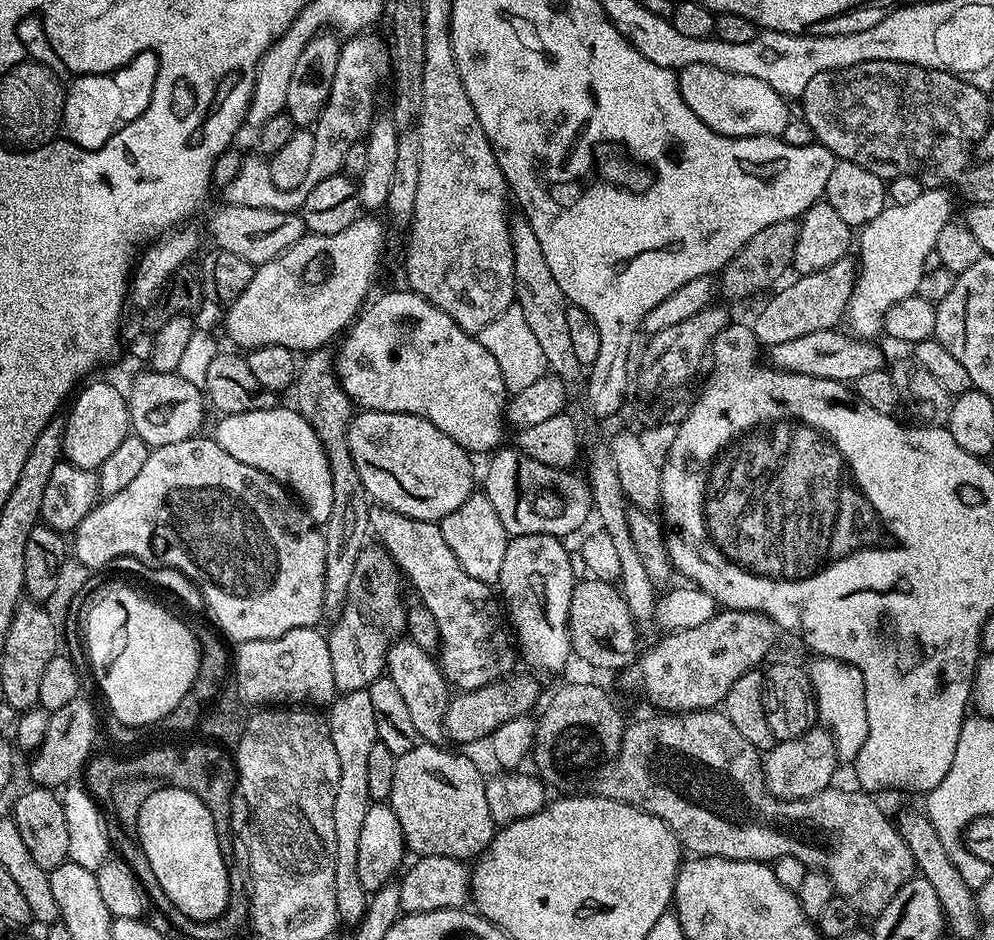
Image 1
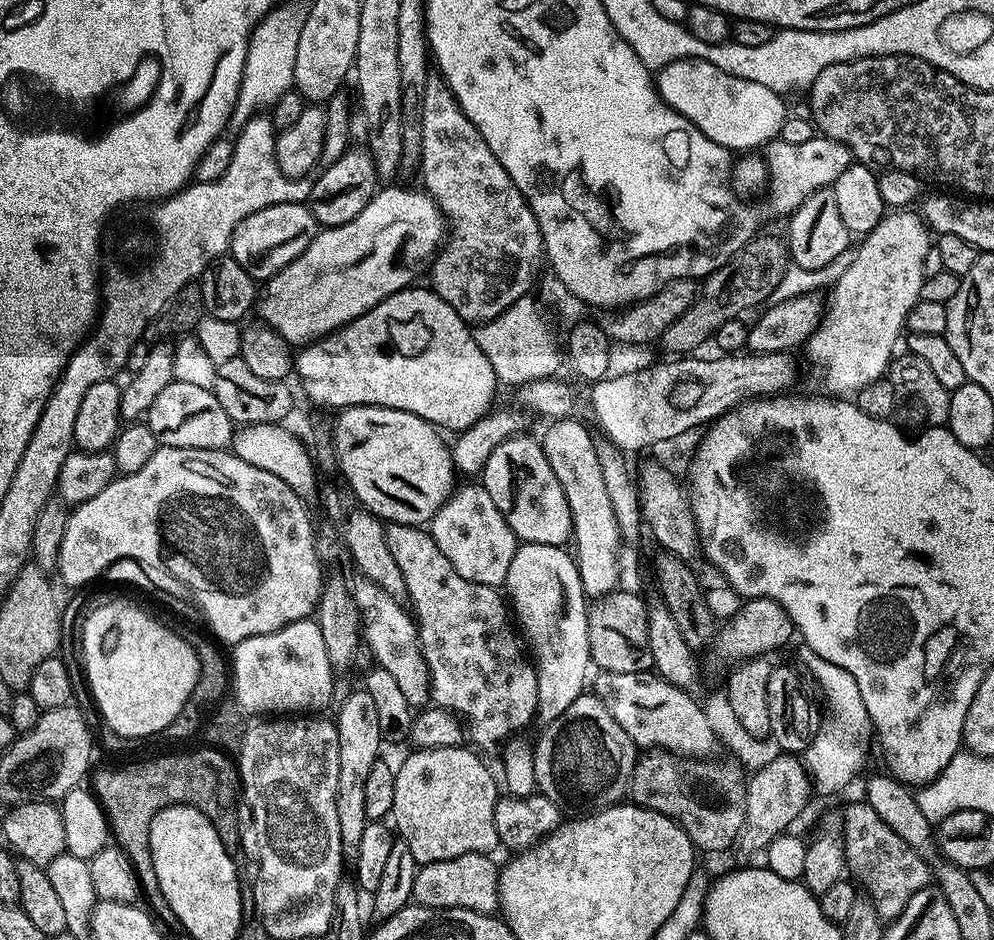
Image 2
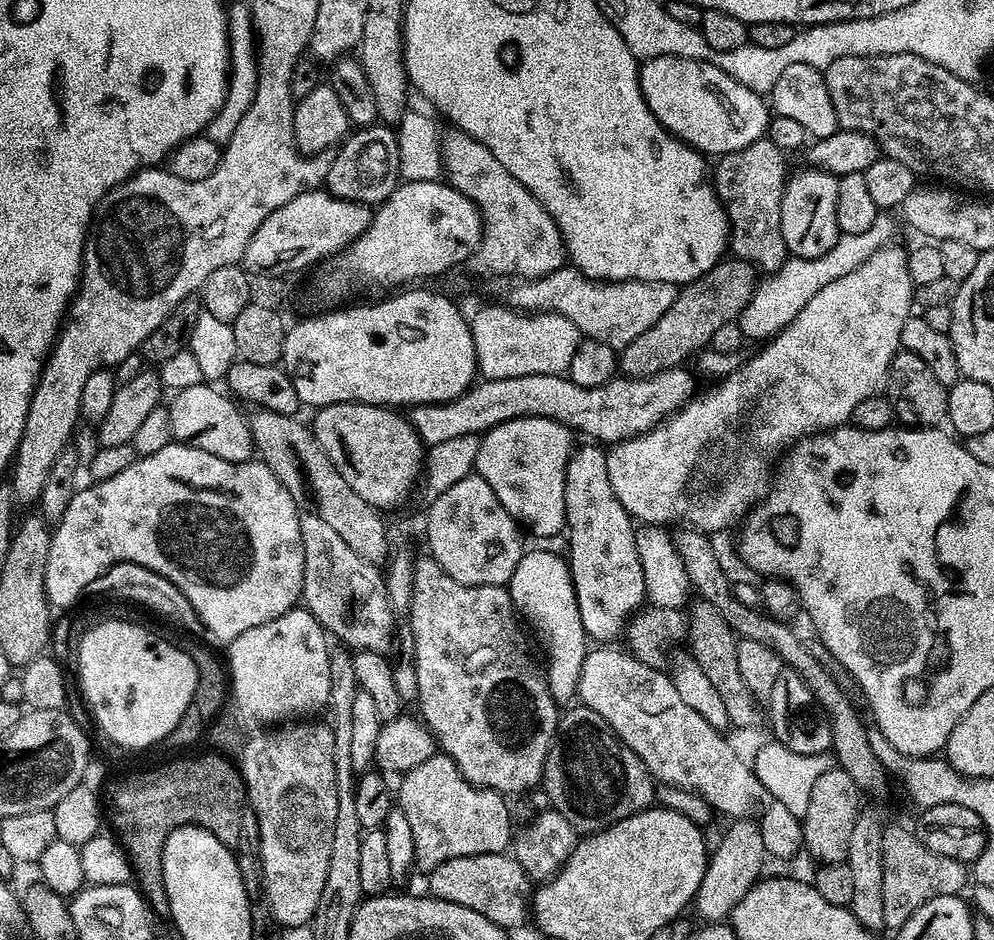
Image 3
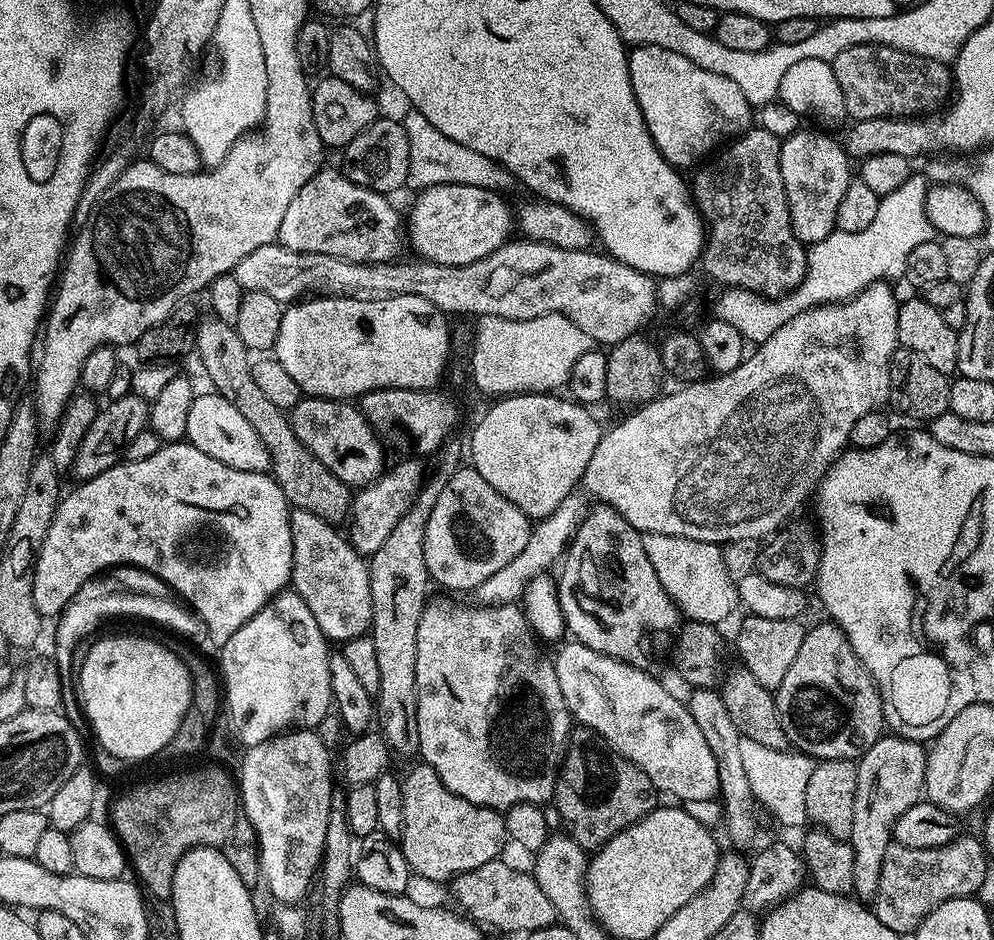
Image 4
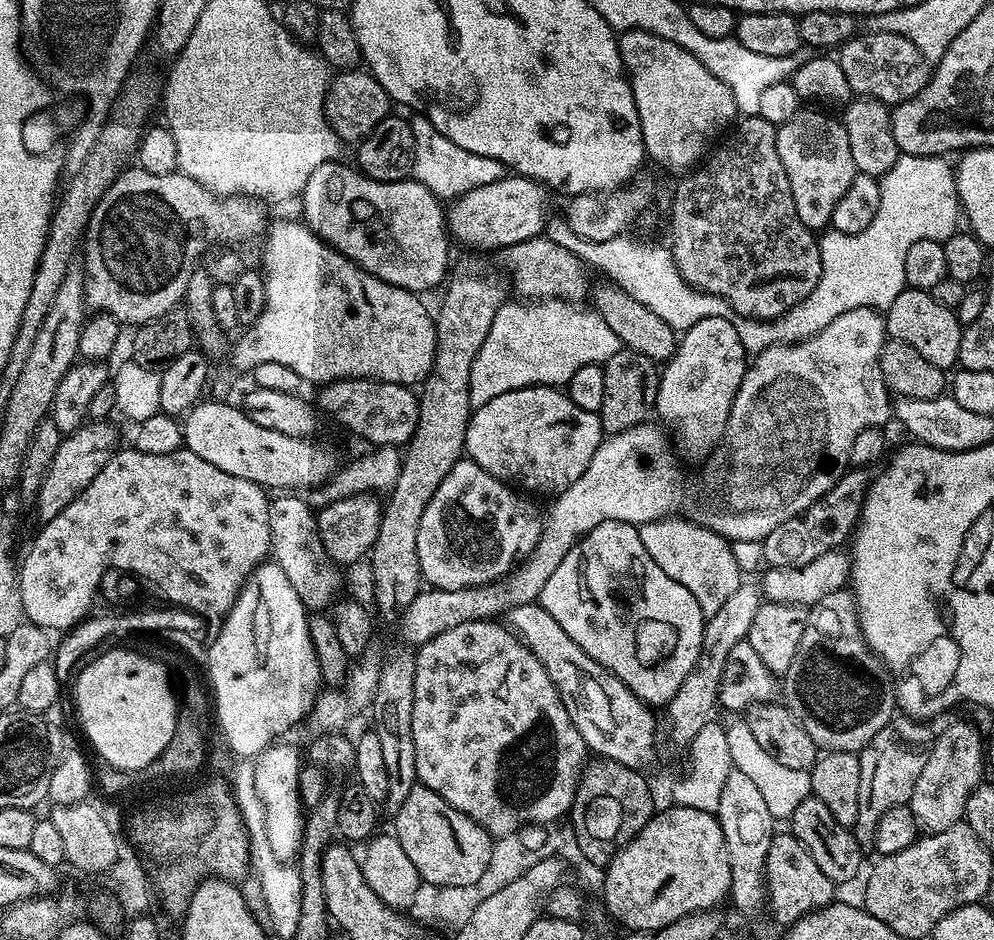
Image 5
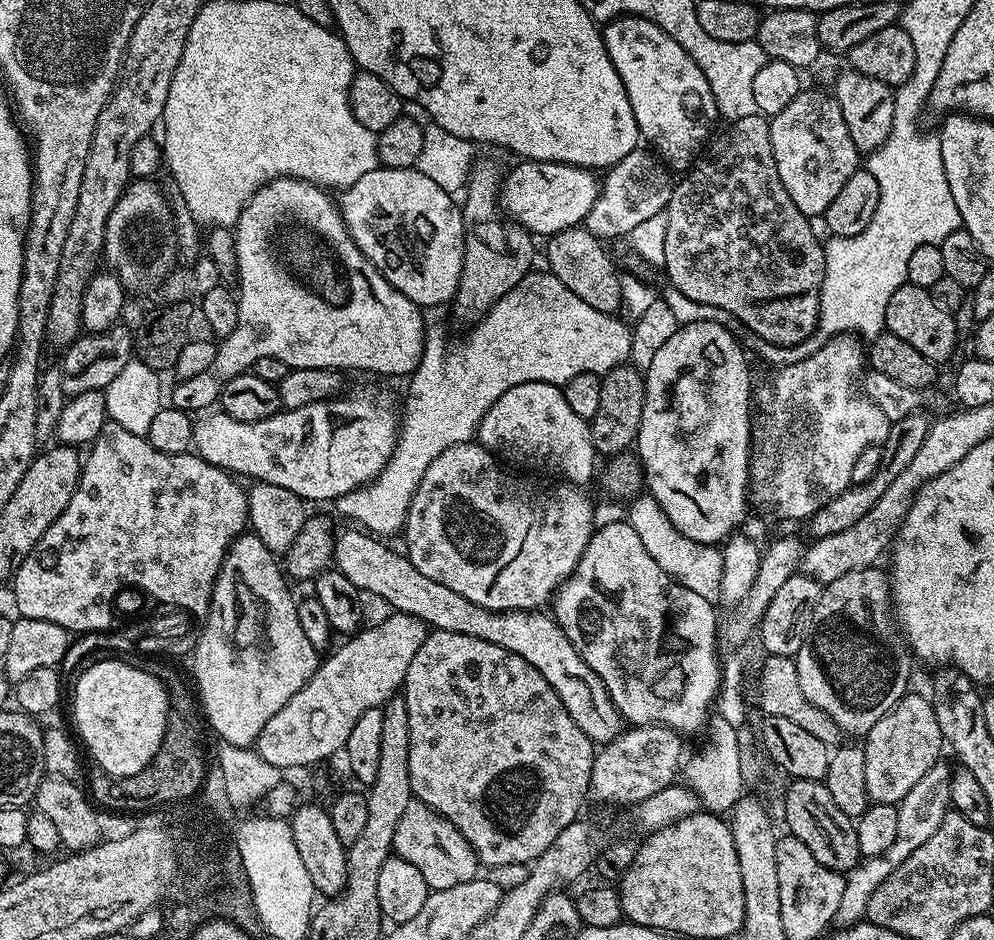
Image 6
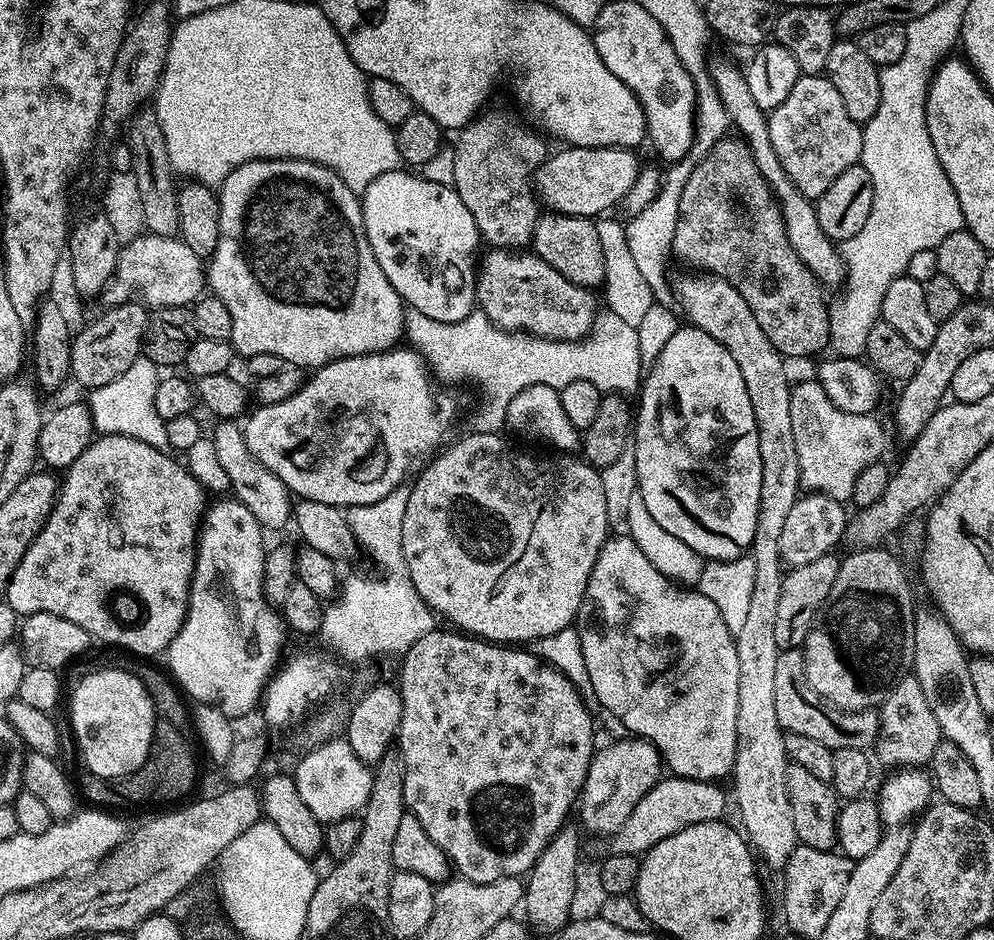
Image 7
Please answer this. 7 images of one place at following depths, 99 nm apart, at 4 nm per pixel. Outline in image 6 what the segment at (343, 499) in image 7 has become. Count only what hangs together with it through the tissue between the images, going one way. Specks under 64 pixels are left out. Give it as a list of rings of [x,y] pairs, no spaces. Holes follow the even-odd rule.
[[[360,388],[357,392],[341,395],[339,398],[333,398],[329,401],[312,402],[310,406],[302,406],[301,408],[290,408],[275,412],[270,418],[259,420],[253,424],[240,424],[234,418],[230,418],[222,410],[217,411],[217,416],[212,416],[209,420],[199,421],[196,424],[196,438],[194,441],[195,451],[203,460],[210,462],[214,466],[223,468],[229,474],[235,474],[237,477],[245,478],[249,476],[249,481],[259,482],[261,484],[273,484],[274,486],[282,486],[282,490],[290,490],[301,500],[311,502],[311,500],[328,500],[334,502],[342,494],[350,494],[355,488],[363,488],[364,485],[370,483],[378,473],[384,469],[386,462],[390,458],[390,454],[396,445],[398,435],[398,404],[392,401],[392,396],[384,388]]]

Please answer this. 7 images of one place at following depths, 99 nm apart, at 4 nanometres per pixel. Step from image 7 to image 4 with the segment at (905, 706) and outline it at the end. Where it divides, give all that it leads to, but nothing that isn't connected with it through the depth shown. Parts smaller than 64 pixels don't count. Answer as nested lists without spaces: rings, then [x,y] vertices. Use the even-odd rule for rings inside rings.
[[[895,734],[880,737],[856,764],[858,790],[854,790],[854,826],[850,843],[854,850],[855,899],[861,902],[875,901],[878,894],[878,878],[882,878],[882,858],[894,843],[894,822],[910,806],[921,803],[924,796],[924,775],[928,769],[928,753],[918,740],[907,740]]]

